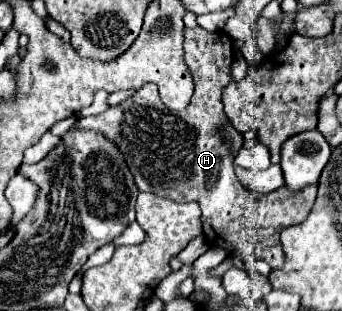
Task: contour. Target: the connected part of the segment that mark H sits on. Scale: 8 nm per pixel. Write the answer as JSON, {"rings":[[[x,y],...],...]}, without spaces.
{"rings":[[[185,28],[183,50],[183,62],[195,82],[195,94],[187,106],[187,120],[163,104],[157,84],[145,84],[135,96],[111,106],[103,114],[79,118],[75,128],[95,130],[111,140],[127,158],[127,166],[141,190],[167,196],[175,202],[197,200],[203,212],[203,234],[209,246],[223,248],[228,255],[253,252],[255,258],[265,260],[271,268],[281,268],[285,252],[279,242],[279,232],[309,216],[317,198],[317,186],[307,186],[303,192],[291,192],[283,186],[269,194],[255,194],[239,182],[231,144],[221,132],[229,126],[221,92],[233,82],[233,42],[225,32]]]}

